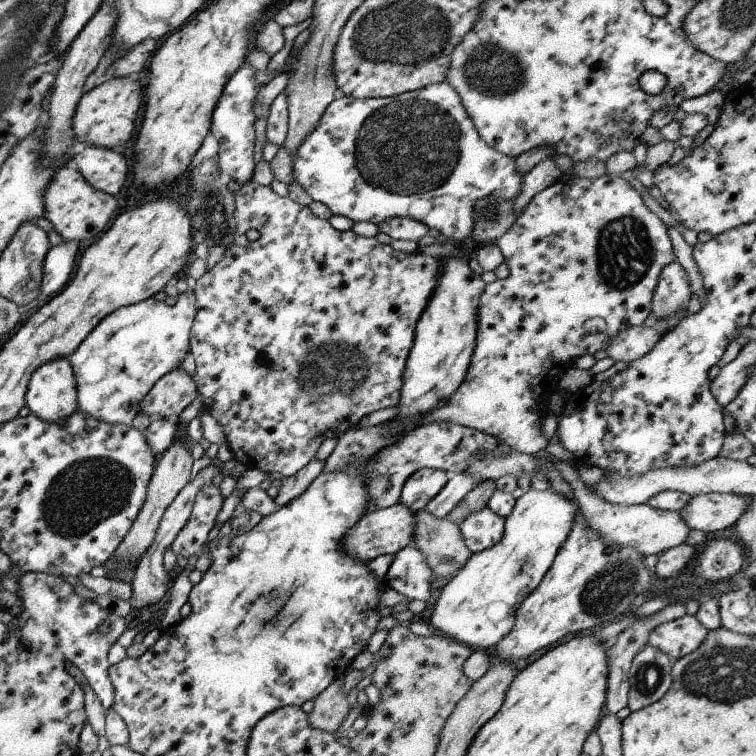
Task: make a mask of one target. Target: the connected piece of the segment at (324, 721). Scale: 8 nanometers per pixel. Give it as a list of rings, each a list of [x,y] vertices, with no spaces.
[[[344,675],[338,676],[314,699],[314,708],[308,715],[308,722],[316,730],[334,733],[350,710],[347,693],[344,692]]]

